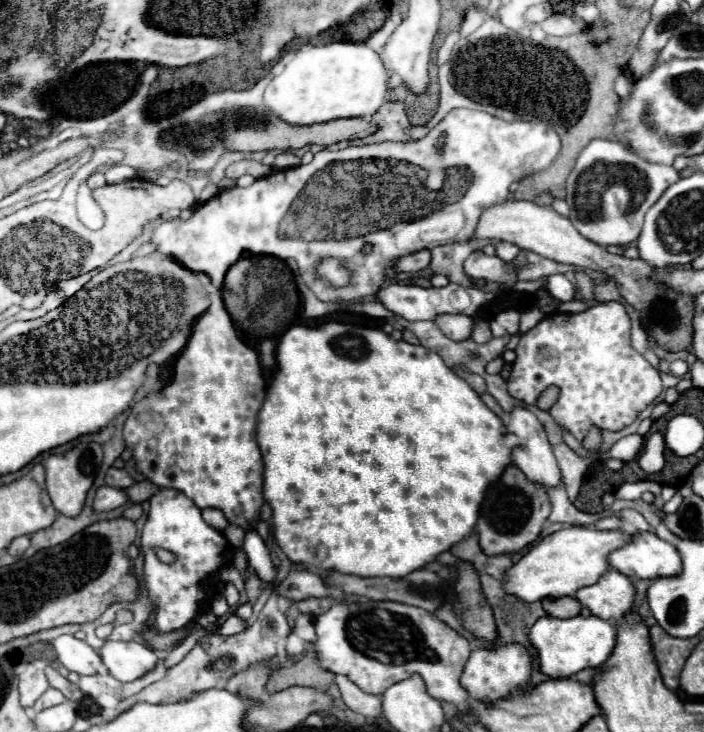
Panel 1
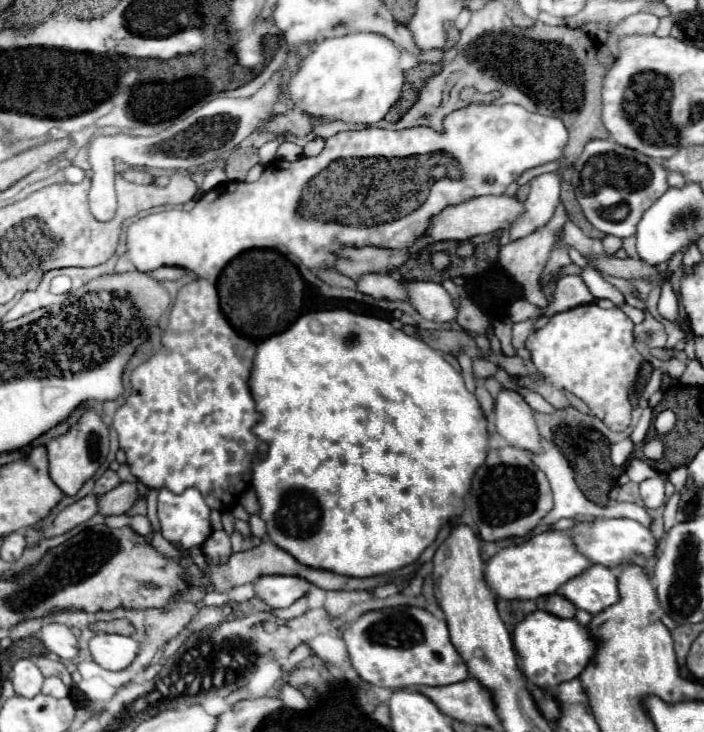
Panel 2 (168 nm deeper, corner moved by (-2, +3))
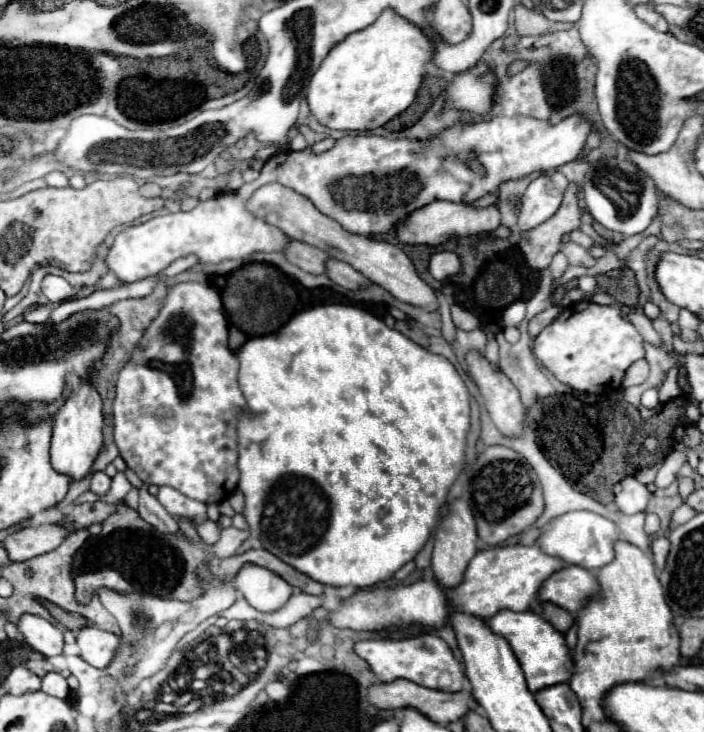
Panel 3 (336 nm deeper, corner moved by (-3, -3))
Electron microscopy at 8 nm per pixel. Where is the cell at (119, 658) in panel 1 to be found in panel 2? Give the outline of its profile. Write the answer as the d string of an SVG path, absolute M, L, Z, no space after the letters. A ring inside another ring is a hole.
M99 633L89 641L91 655L95 663L109 671L127 669L139 653L139 641L125 635Z

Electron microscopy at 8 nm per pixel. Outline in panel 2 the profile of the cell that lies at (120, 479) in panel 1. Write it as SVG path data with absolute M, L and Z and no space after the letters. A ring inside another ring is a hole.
M107 469L107 471L105 471L105 473L95 481L95 489L93 489L93 493L95 493L95 495L103 495L103 493L115 489L119 483L121 483L119 475L117 475L115 471Z

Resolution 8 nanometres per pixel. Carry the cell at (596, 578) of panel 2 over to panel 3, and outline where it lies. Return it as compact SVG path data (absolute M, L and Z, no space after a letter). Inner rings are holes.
M564 567L554 571L538 589L540 601L550 601L570 613L576 613L590 595L598 591L594 575L584 567Z

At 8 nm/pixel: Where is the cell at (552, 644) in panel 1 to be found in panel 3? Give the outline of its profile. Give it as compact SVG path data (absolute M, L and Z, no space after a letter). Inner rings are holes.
M504 609L504 611L488 617L486 625L492 629L492 633L502 635L508 641L510 649L514 651L514 655L526 675L526 685L532 693L570 679L574 663L572 663L572 657L568 655L564 635L558 635L558 631L554 631L554 627L550 627L550 623L546 623L540 615L536 615L532 611L514 613L514 611Z

